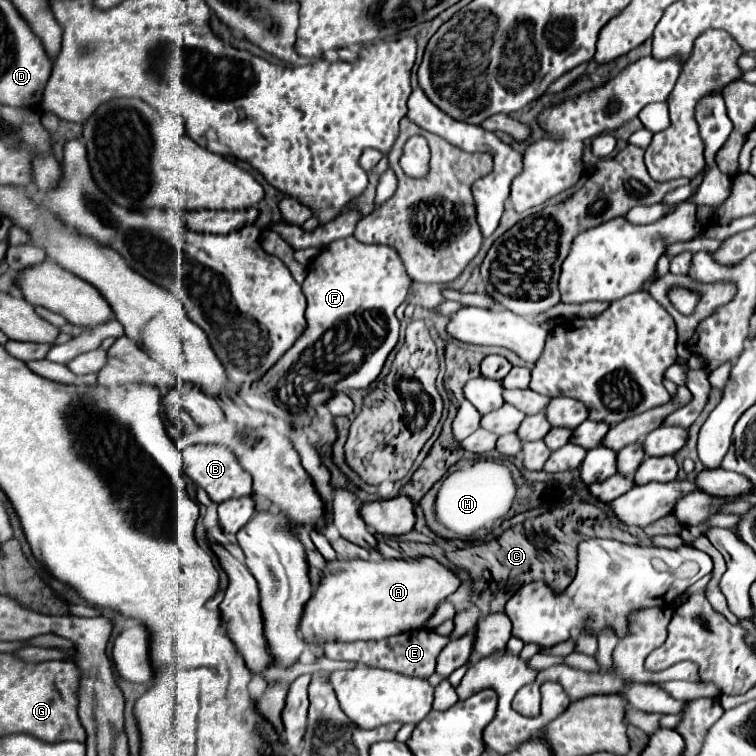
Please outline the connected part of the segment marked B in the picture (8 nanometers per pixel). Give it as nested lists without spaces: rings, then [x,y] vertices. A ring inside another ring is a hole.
[[[194,444],[184,448],[182,456],[184,456],[186,476],[190,476],[200,488],[204,488],[214,502],[224,502],[228,498],[242,498],[252,494],[252,476],[240,466],[236,454],[232,454],[228,446]]]

